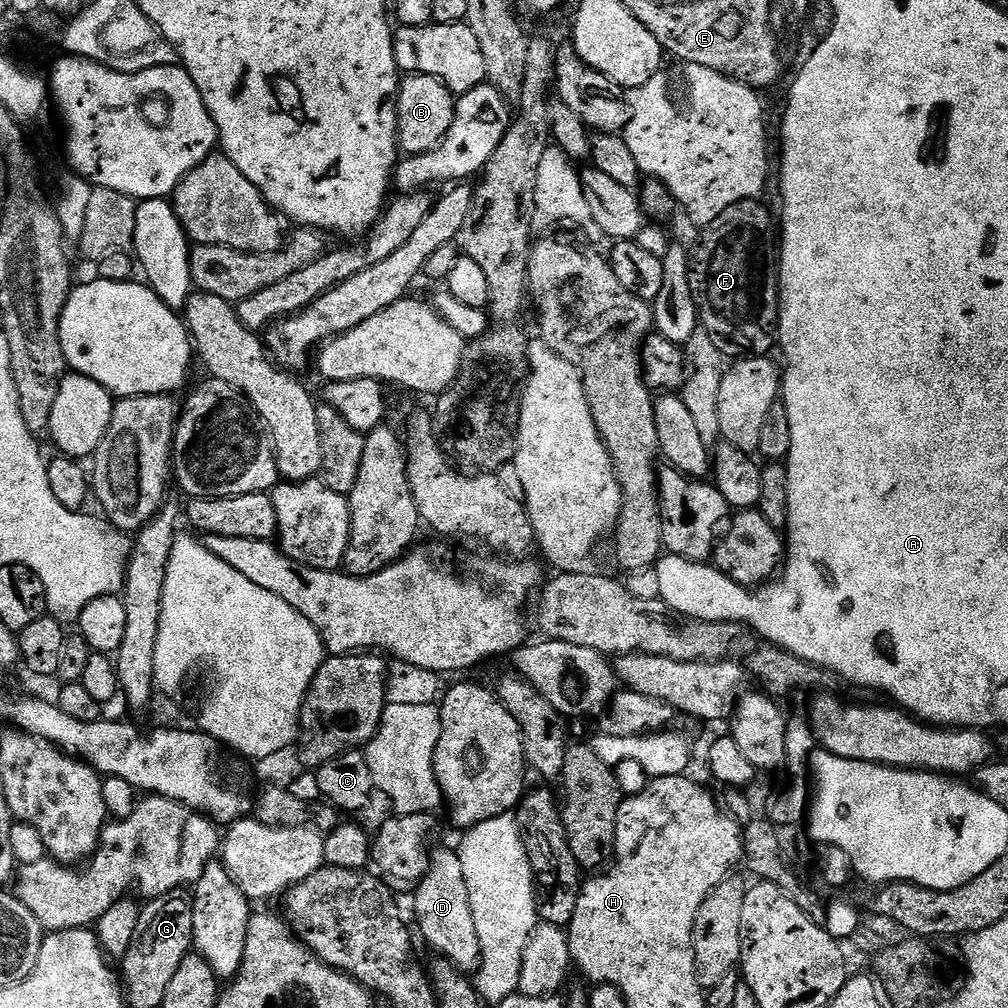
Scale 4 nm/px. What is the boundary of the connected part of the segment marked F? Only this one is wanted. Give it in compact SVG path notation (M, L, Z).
M759 199L743 200L742 202L734 202L734 206L726 206L726 210L722 210L722 214L718 214L718 218L714 218L714 222L710 222L699 233L700 241L693 247L690 252L688 261L688 277L690 278L690 290L692 291L692 301L696 303L696 314L699 323L702 325L703 331L711 336L714 346L718 346L718 350L724 352L728 358L747 358L749 356L768 356L771 348L774 348L774 333L778 328L780 319L780 298L778 295L778 276L774 271L774 257L778 252L778 236L774 231L772 233L772 216L768 213L768 208Z

